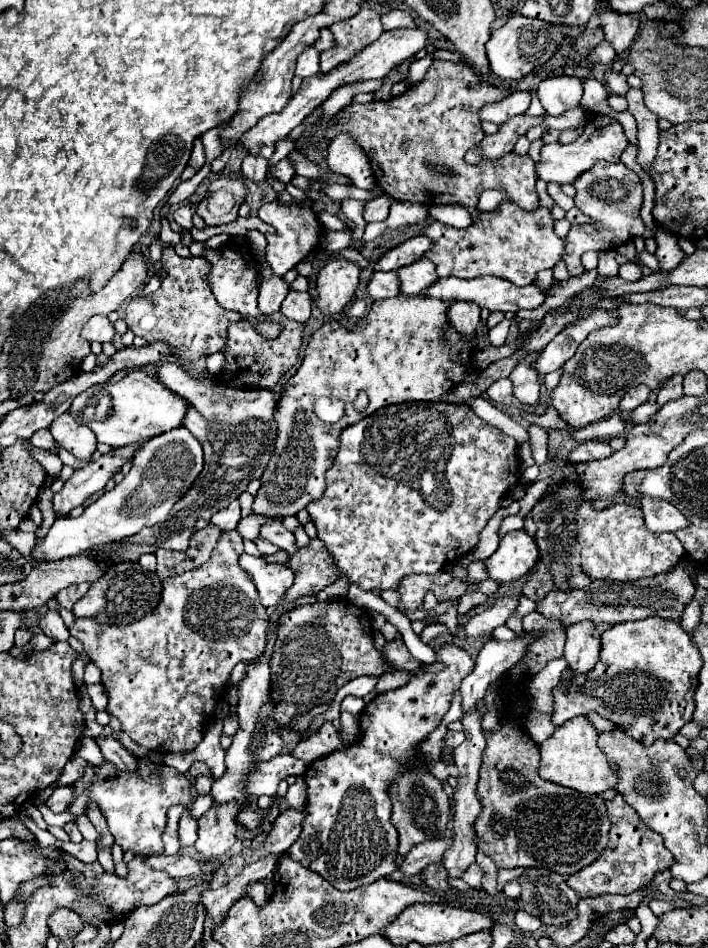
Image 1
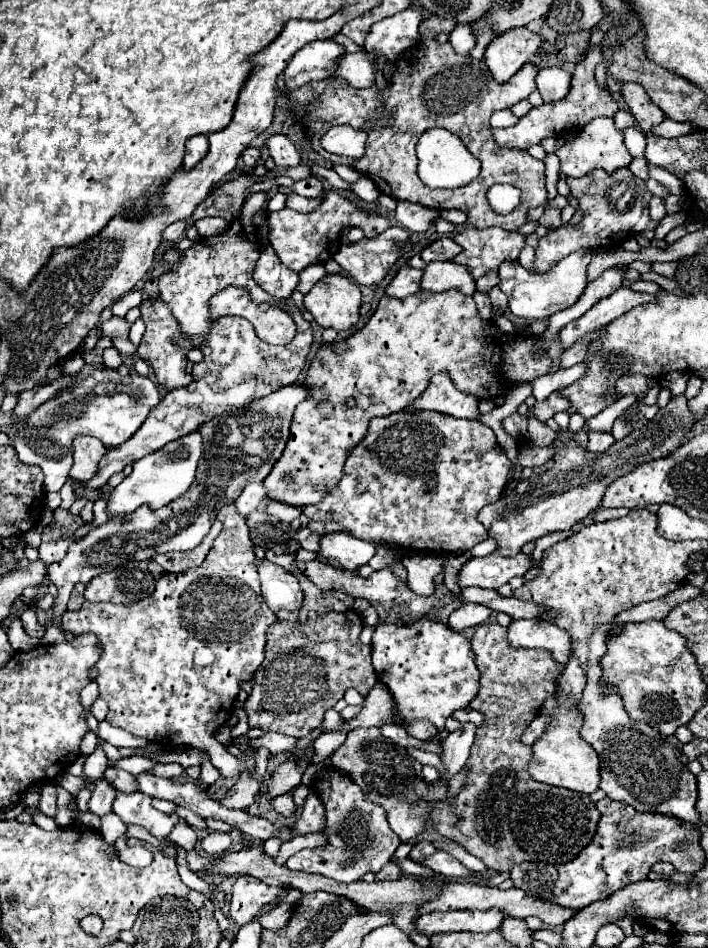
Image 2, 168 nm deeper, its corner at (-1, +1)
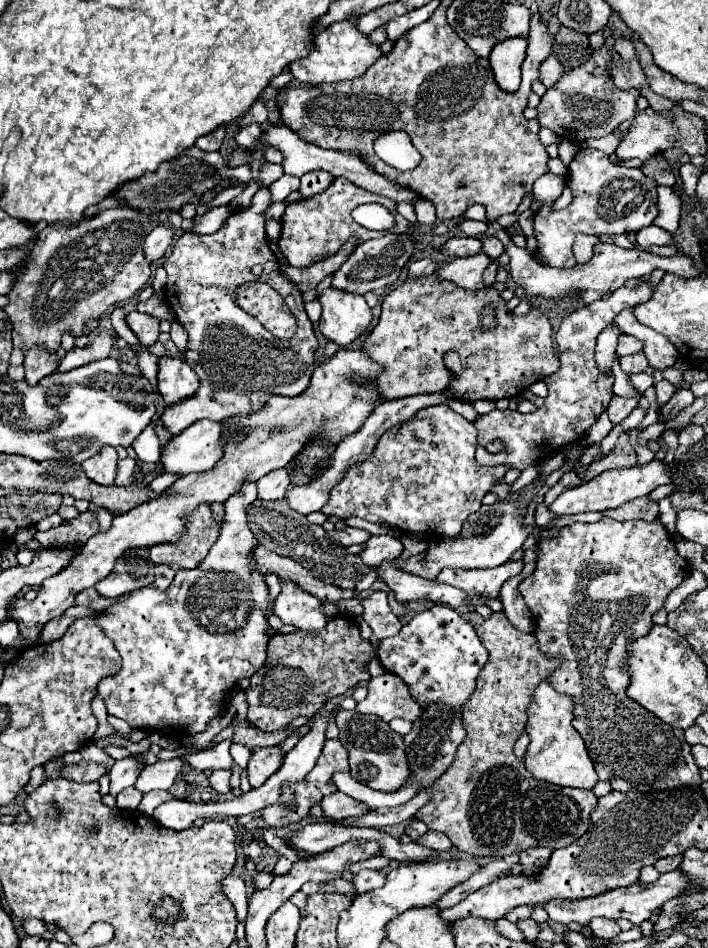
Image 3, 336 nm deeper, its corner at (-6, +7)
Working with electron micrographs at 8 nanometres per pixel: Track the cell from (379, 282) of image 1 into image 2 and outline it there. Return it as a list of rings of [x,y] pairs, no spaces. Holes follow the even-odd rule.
[[[402,266],[400,272],[396,274],[396,278],[390,282],[390,286],[386,288],[388,296],[398,296],[398,298],[406,298],[414,292],[418,292],[420,288],[420,280],[422,280],[422,272],[424,270],[416,270],[412,266]]]

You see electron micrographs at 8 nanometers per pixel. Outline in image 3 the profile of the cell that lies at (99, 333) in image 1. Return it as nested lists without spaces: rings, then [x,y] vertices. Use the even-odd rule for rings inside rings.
[[[133,310],[127,314],[125,320],[127,320],[127,326],[131,328],[131,332],[139,338],[139,344],[143,348],[151,346],[159,338],[159,322],[155,318]]]

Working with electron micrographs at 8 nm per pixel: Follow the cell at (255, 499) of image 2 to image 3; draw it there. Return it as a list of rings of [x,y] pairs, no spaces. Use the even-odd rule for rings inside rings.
[[[285,468],[273,470],[257,480],[257,488],[261,500],[281,500],[289,488],[289,472]]]

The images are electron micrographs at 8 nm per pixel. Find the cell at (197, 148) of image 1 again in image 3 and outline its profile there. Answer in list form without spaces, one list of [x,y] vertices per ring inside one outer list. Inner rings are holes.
[[[219,126],[215,132],[211,132],[211,136],[203,136],[203,138],[197,138],[195,146],[199,150],[205,150],[205,152],[215,152],[221,148],[223,144],[223,138],[225,138],[225,128]]]

